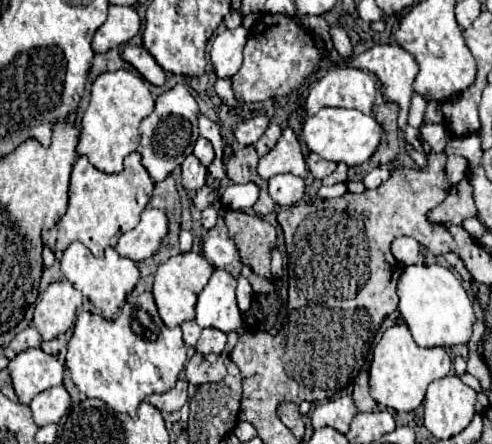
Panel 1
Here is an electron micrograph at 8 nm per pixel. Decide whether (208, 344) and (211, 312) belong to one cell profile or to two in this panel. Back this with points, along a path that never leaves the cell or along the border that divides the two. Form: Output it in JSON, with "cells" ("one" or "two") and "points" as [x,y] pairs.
{"cells":"two","points":[[203,329],[217,328],[218,330],[227,333]]}

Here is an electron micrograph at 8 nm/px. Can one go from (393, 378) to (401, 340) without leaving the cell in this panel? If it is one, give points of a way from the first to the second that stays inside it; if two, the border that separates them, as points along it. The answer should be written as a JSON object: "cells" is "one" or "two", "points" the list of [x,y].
{"cells":"one","points":[[395,353]]}

